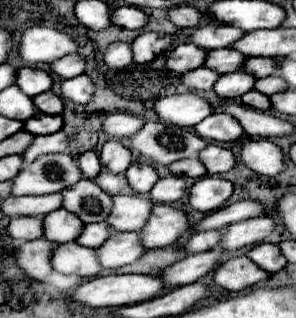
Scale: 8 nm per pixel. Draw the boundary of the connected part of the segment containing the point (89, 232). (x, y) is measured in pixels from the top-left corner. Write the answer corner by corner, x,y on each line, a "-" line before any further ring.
106,222
86,224
82,234
78,236
78,244
86,246
86,248
98,248
98,244
102,244
102,240
106,240
106,236
110,236
110,226

